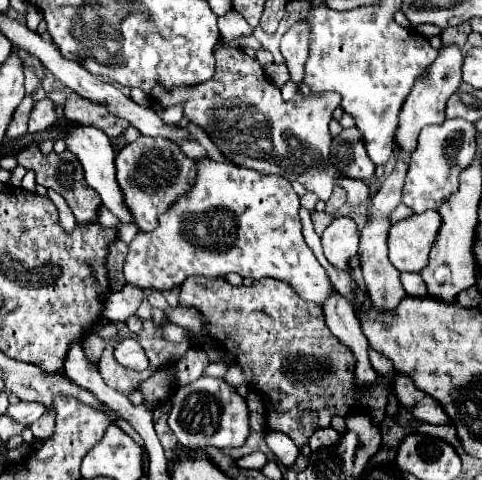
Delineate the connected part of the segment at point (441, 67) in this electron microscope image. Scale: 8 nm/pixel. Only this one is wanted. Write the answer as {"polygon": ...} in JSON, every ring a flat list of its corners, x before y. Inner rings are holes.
{"polygon":[[444,45,438,51,438,59,428,67,428,75,422,81,416,81,412,93,408,95,402,111,400,111,400,121,398,121,398,129,396,129,396,143,398,149,404,153,412,153,418,145,418,133,422,127,426,125,440,125,446,121,444,117,444,107,448,97,460,87,462,83,462,53,456,45]]}

